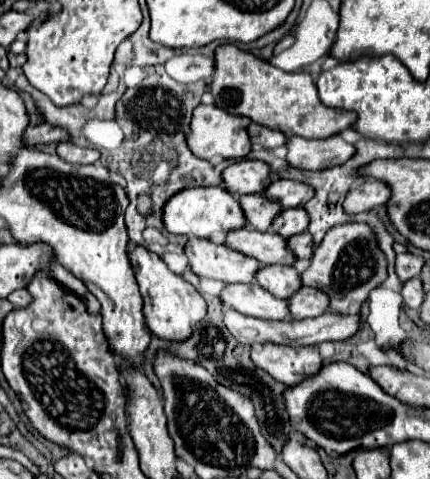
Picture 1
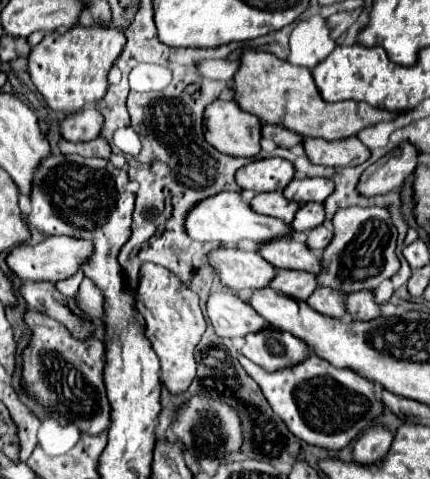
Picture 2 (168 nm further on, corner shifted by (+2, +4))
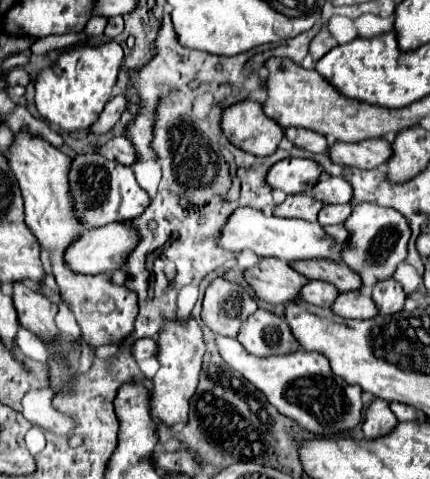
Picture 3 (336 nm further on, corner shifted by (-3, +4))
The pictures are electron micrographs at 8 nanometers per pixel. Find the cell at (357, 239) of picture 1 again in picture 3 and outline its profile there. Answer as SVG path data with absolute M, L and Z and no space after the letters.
M360 203L354 207L352 215L346 219L344 225L350 233L350 241L348 247L342 251L342 257L344 263L362 277L362 285L372 287L376 281L392 277L396 265L406 259L408 241L412 235L406 217L390 207Z

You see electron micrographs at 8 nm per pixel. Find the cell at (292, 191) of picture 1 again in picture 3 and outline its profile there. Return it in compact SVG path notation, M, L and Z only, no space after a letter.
M344 177L322 179L312 191L314 191L314 197L318 201L324 201L326 205L350 203L350 199L352 199L352 185Z

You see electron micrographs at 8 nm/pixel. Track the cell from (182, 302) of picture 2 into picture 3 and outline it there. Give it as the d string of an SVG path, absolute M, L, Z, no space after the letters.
M190 317L186 323L180 321L168 321L168 325L158 335L158 361L160 369L152 379L152 417L168 427L180 425L188 421L188 401L194 395L198 387L198 375L202 367L202 355L206 351L202 329L200 325Z

